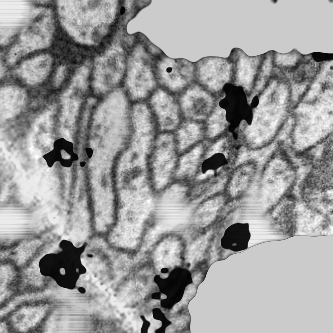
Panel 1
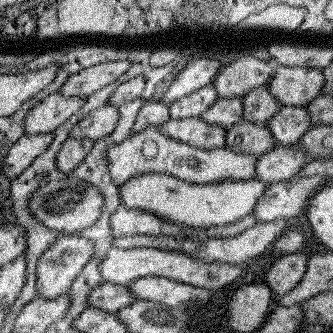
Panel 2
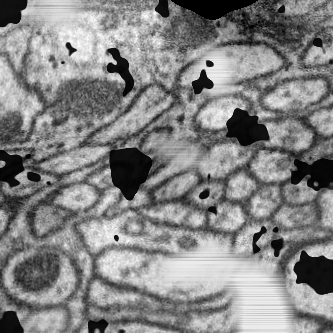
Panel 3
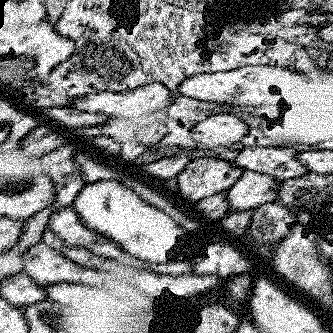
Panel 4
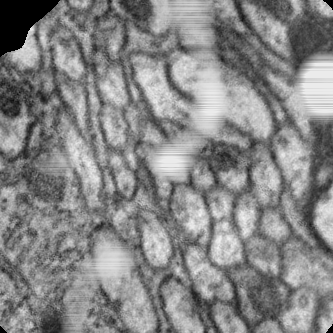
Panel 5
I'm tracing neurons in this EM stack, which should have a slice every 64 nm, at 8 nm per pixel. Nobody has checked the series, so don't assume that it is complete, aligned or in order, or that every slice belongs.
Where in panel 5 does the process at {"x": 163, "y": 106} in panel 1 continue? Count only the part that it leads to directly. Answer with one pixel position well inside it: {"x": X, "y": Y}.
{"x": 231, "y": 167}

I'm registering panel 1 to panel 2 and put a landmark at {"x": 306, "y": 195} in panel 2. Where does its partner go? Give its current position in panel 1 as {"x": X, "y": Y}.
{"x": 105, "y": 54}

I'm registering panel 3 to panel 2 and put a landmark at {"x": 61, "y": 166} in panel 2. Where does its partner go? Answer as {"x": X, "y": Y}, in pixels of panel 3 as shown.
{"x": 46, "y": 226}

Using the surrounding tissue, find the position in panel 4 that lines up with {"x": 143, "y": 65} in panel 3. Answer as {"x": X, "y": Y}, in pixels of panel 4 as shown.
{"x": 163, "y": 57}

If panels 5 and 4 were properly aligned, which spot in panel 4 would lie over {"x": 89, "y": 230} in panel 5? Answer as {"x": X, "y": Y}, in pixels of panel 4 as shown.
{"x": 168, "y": 83}

